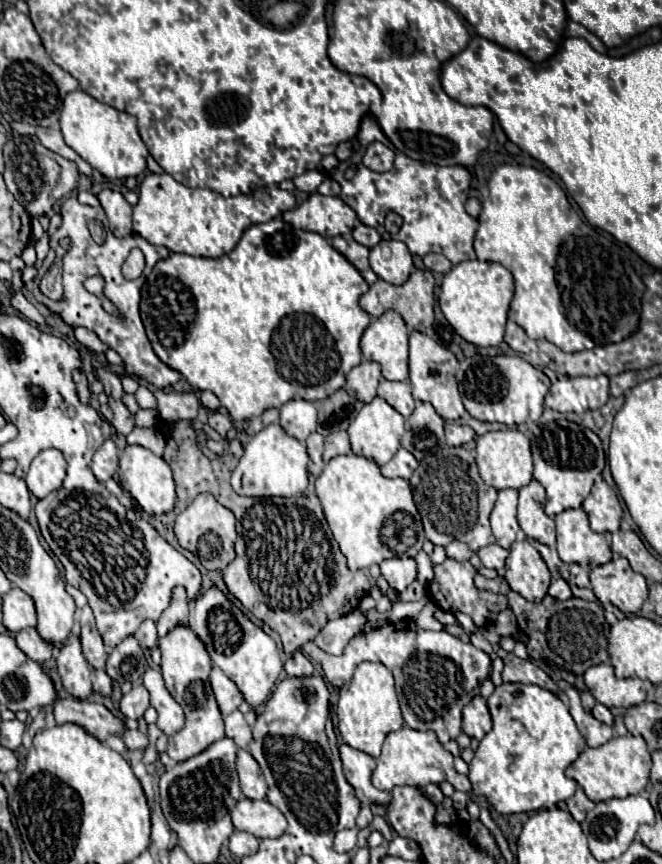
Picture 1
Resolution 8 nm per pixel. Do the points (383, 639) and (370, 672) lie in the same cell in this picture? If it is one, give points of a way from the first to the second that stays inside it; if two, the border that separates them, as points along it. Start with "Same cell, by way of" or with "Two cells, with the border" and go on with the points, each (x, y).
Two cells, with the border (337, 691), (352, 679), (357, 665), (367, 661), (382, 663), (394, 675), (394, 684), (404, 724)

